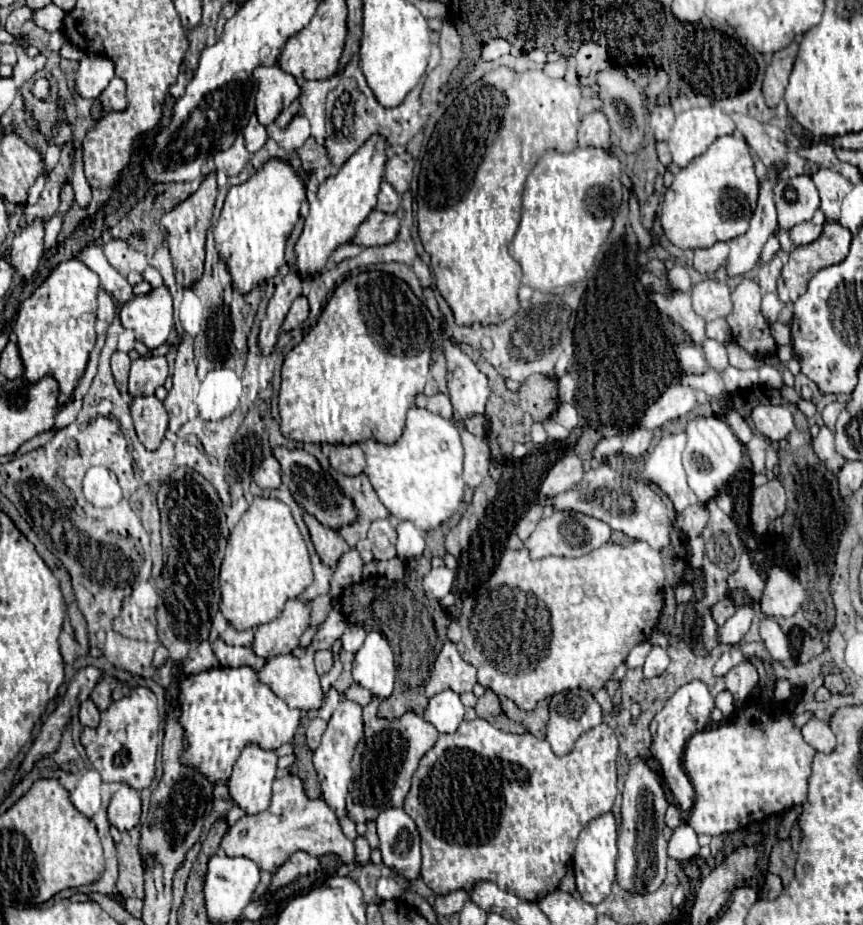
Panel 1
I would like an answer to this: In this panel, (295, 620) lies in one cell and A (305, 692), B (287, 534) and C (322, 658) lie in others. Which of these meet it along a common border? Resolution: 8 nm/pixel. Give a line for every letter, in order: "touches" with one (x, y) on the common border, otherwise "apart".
A: touches (280, 654)
B: touches (280, 612)
C: apart

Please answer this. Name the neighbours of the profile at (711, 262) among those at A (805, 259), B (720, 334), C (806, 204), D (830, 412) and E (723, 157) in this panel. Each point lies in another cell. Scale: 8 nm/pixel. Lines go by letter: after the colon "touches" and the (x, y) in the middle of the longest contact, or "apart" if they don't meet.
A: apart
B: apart
C: apart
D: apart
E: touches (711, 245)

